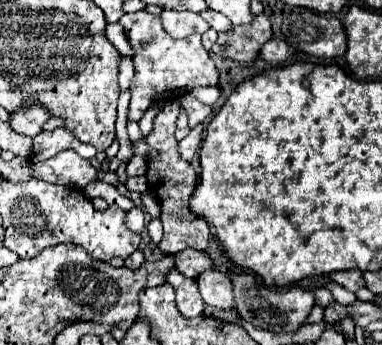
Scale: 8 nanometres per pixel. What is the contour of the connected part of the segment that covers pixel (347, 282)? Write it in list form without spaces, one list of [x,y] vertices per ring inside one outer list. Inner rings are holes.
[[[347,270],[347,272],[333,272],[329,274],[329,278],[337,284],[341,284],[343,288],[347,288],[349,292],[357,292],[359,288],[365,286],[363,280],[363,272],[361,270]]]

